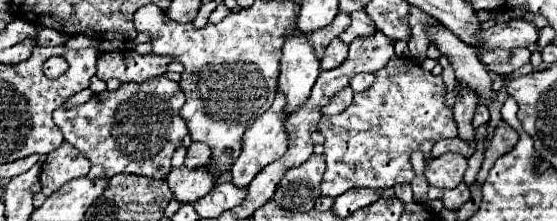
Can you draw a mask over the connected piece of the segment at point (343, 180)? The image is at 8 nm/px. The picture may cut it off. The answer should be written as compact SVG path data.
M392 57L380 71L376 71L374 85L368 91L354 93L354 101L344 113L334 117L322 117L318 123L318 131L326 139L326 171L320 183L320 191L324 197L338 197L348 189L386 189L398 183L412 183L414 169L410 163L410 155L420 149L424 141L436 143L440 139L458 135L452 109L446 105L446 85L442 77L434 77L408 57Z

